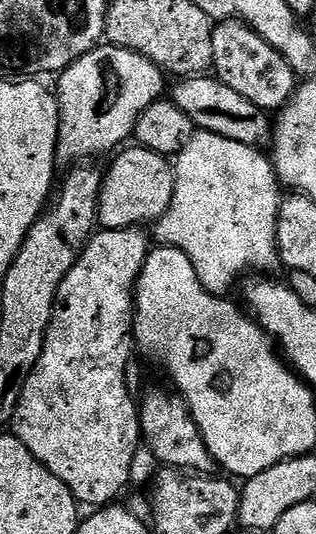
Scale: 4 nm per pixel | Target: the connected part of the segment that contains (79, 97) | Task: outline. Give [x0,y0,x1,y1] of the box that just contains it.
[54,43,165,167]

